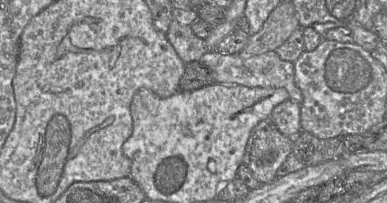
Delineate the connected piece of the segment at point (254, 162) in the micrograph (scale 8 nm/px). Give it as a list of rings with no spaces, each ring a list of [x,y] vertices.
[[[271,117],[260,121],[251,131],[248,139],[243,164],[261,184],[271,183],[277,177],[277,171],[293,150],[293,138],[282,134],[272,123]]]

